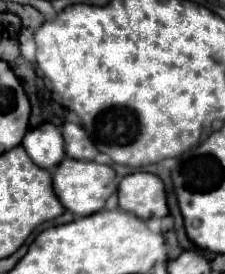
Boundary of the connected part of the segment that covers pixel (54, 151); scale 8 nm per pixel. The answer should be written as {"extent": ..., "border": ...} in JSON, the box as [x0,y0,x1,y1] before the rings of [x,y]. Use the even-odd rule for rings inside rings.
{"extent":[22,123,64,169],"border":[[[42,123],[36,129],[30,129],[22,139],[22,147],[42,169],[52,169],[64,159],[64,139],[60,129],[52,123]]]}

